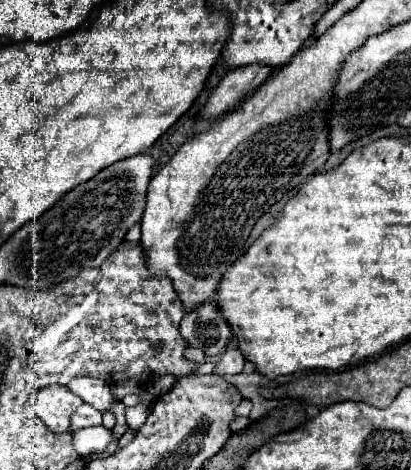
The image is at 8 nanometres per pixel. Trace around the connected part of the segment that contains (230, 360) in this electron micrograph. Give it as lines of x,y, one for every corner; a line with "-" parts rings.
230,347
220,355
220,361
214,367
214,375
236,375
236,373
242,373
244,363
246,361
244,361
242,353
236,347

